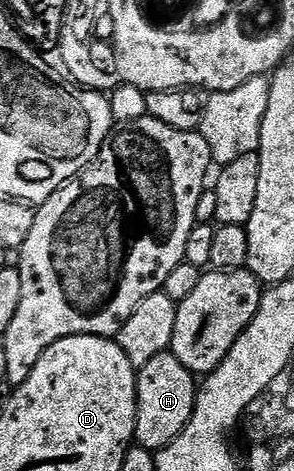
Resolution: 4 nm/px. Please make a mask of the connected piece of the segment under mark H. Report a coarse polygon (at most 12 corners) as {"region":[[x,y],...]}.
{"region":[[172,353],[137,371],[134,442],[163,450],[194,411],[196,378]]}

